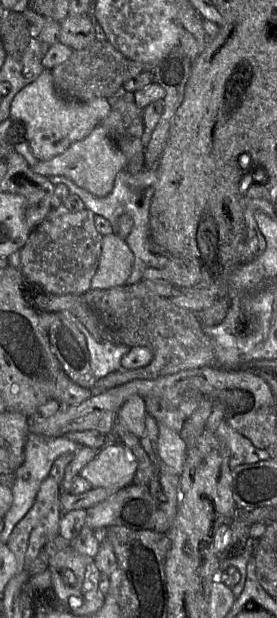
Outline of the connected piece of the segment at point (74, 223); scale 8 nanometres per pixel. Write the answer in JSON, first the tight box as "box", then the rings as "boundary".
{"box":[19,205,103,295],"boundary":[[[64,205],[53,208],[19,250],[24,278],[46,293],[82,295],[91,289],[102,254],[103,236],[95,226],[95,214],[84,209],[71,212]]]}

